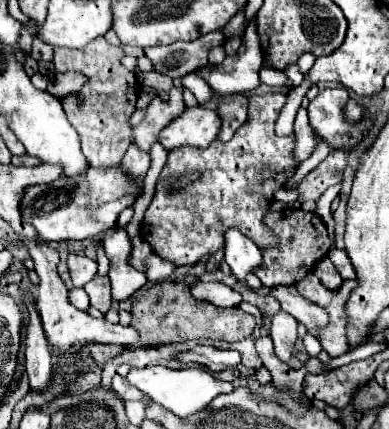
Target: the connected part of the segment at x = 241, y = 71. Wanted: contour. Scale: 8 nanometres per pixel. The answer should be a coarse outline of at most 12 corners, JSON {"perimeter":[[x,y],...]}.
{"perimeter":[[256,18],[246,40],[222,64],[206,64],[196,74],[214,94],[240,94],[260,84],[264,54]]}

